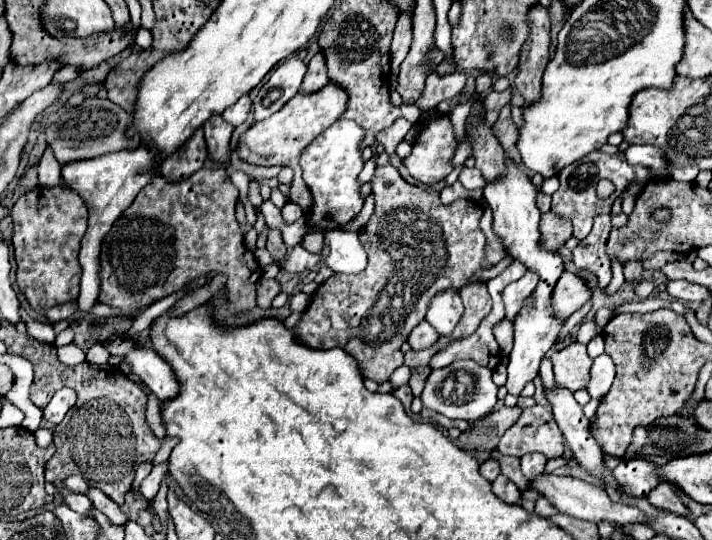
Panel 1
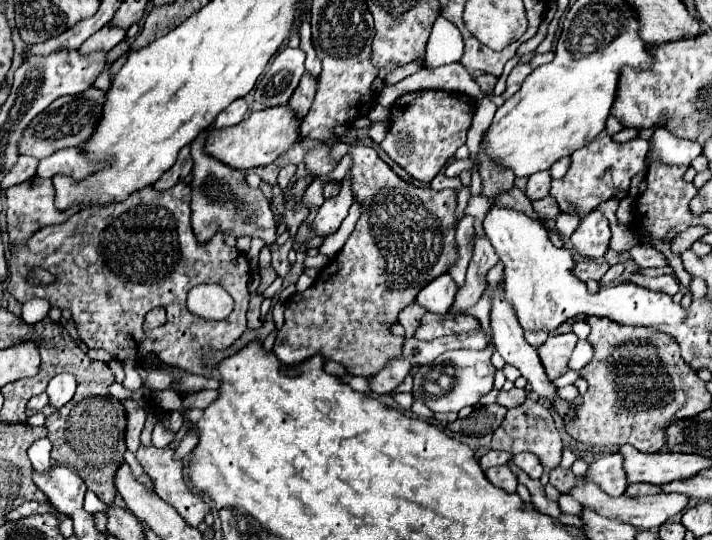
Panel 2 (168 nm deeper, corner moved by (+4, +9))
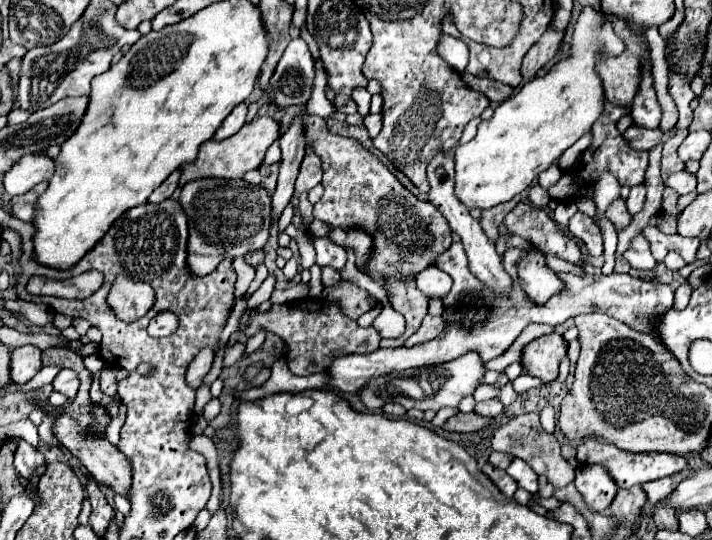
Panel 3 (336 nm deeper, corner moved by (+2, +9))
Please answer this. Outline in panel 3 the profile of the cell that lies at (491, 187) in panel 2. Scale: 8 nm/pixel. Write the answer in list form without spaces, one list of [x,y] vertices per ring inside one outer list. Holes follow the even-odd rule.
[[[515,196],[515,198],[511,198],[511,202],[505,202],[505,204],[493,206],[491,210],[483,210],[483,212],[481,212],[479,224],[481,224],[483,232],[487,234],[487,238],[491,238],[493,244],[499,240],[499,226],[501,226],[501,222],[503,222],[505,214],[507,214],[509,210],[513,210],[519,200],[521,200],[521,196]]]

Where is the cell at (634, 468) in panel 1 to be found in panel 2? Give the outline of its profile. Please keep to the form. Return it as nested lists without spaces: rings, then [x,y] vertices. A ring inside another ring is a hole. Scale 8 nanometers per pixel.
[[[605,454],[589,464],[587,474],[583,476],[587,482],[595,482],[603,492],[609,496],[621,496],[627,488],[625,482],[625,470],[621,466],[621,456],[615,454]]]

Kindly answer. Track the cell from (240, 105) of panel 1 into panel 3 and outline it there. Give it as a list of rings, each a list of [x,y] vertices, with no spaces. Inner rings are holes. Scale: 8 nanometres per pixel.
[[[243,102],[243,104],[237,104],[237,106],[231,110],[231,114],[223,120],[223,124],[219,126],[219,130],[215,132],[215,138],[217,138],[217,140],[223,140],[223,138],[233,136],[233,134],[245,124],[245,116],[247,116],[247,104],[245,104],[245,102]]]

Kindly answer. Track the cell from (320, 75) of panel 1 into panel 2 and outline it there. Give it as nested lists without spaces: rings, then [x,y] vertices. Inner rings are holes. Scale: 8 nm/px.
[[[305,74],[305,76],[301,78],[301,82],[299,82],[299,86],[297,86],[295,94],[293,94],[293,98],[289,100],[289,106],[297,112],[295,116],[301,118],[301,122],[303,122],[305,114],[307,114],[309,108],[311,108],[311,102],[313,102],[313,98],[315,98],[315,88],[317,88],[317,80],[313,80],[309,74]]]

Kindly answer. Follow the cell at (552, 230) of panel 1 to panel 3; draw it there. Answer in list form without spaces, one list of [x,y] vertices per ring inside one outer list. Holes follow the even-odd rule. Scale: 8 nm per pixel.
[[[531,186],[529,200],[531,200],[531,202],[533,202],[533,206],[537,206],[537,208],[547,208],[547,206],[549,206],[549,202],[551,202],[551,198],[549,198],[547,190],[543,190],[543,188],[539,188],[539,186]]]

